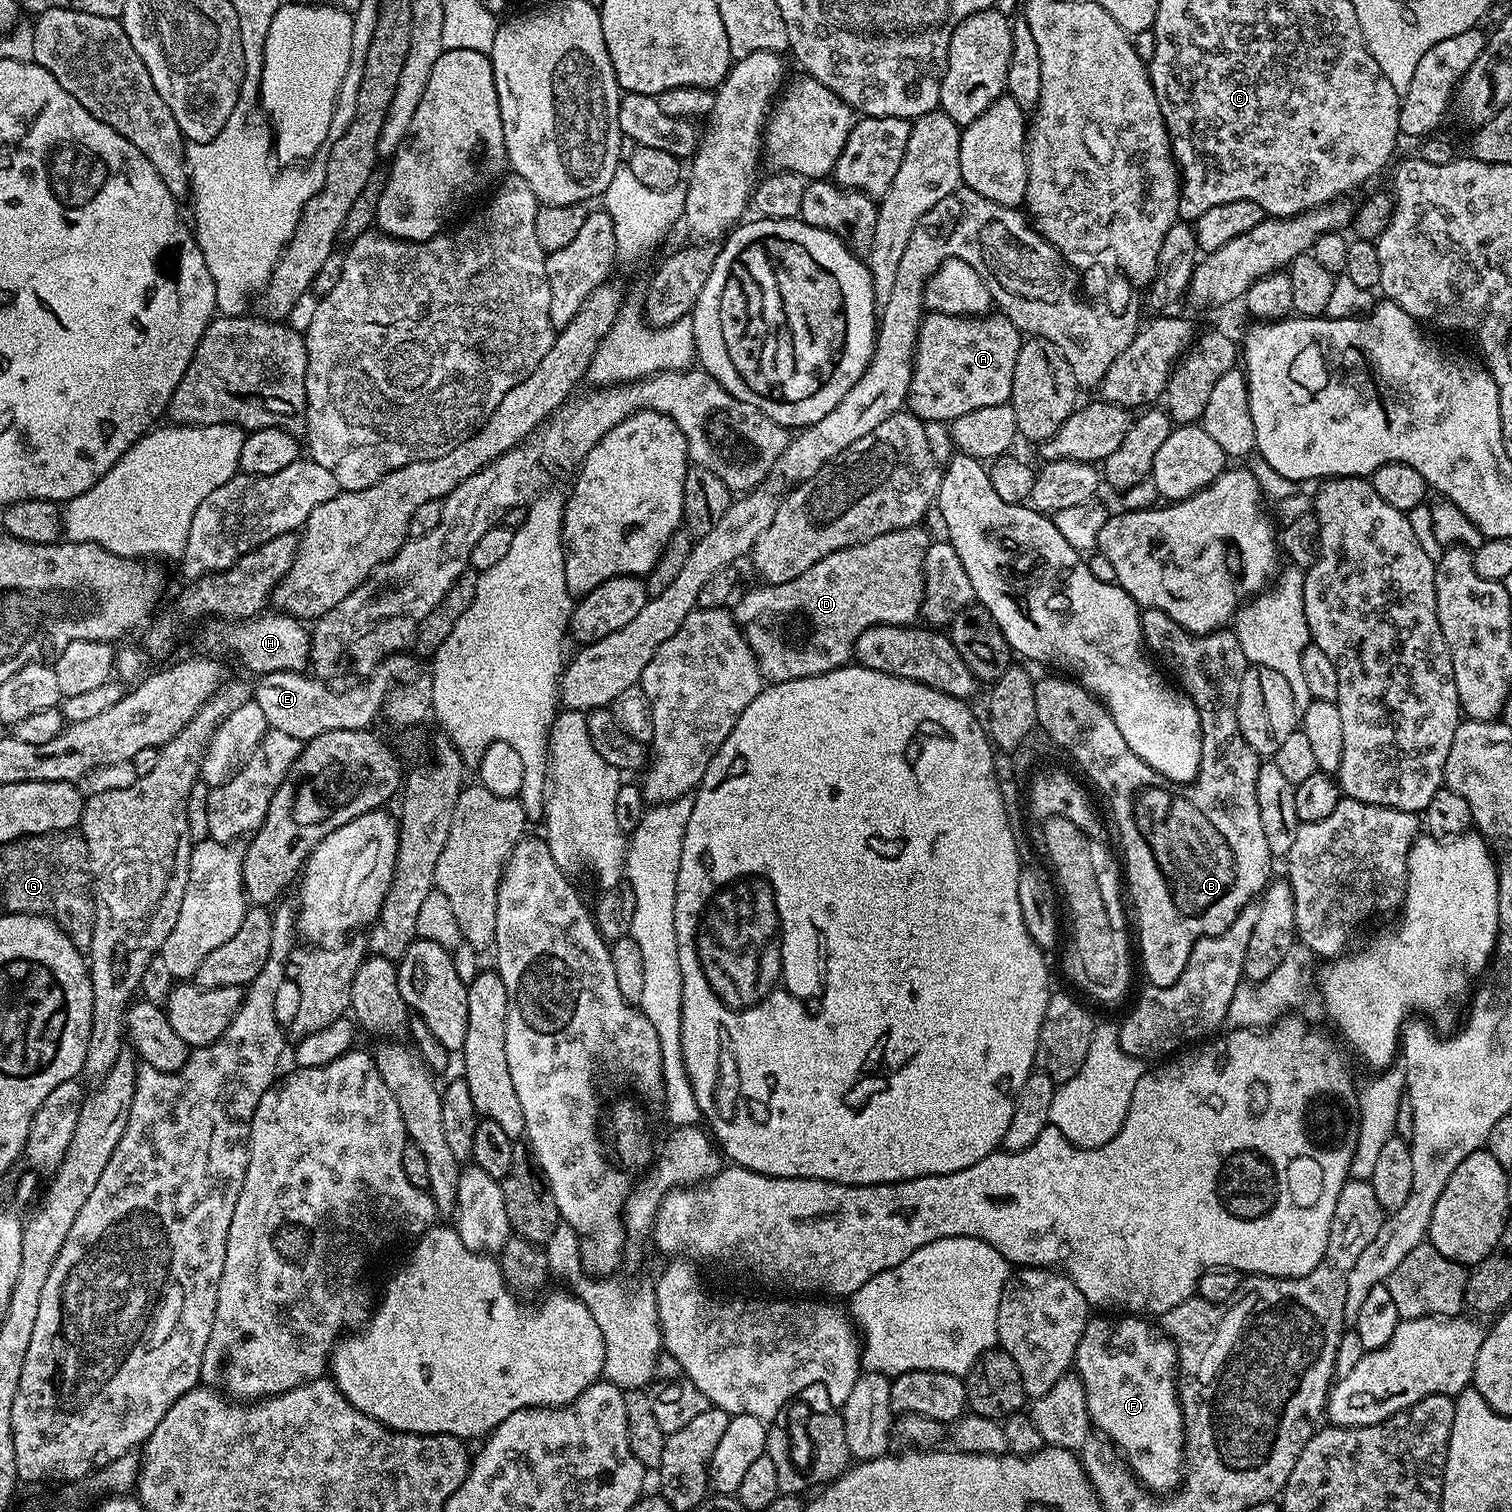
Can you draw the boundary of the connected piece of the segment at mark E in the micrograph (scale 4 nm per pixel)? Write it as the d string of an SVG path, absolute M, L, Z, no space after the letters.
M397 654L382 659L369 669L368 680L352 684L335 692L323 679L313 678L304 672L266 672L254 684L254 699L262 706L269 728L282 730L290 738L307 742L330 730L371 729L376 715L381 715L386 697L396 681L411 679L415 675L413 662L406 654Z

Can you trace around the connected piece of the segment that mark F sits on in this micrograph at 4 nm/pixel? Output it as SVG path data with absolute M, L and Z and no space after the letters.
M1124 1314L1121 1320L1096 1315L1082 1330L1074 1361L1075 1375L1086 1390L1091 1427L1119 1449L1143 1487L1153 1494L1171 1494L1180 1487L1185 1467L1176 1343L1139 1315Z

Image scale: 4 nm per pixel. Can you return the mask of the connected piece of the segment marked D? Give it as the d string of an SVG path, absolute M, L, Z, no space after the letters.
M924 526L894 530L890 534L870 538L865 544L855 544L846 550L838 550L834 554L822 558L822 562L810 566L810 570L806 570L806 574L798 574L798 578L794 578L790 582L759 586L760 588L754 589L753 592L745 591L734 605L734 615L737 624L744 629L744 637L747 638L749 646L754 650L756 661L765 681L777 684L778 682L790 682L794 678L810 678L811 676L821 676L830 670L838 670L845 667L853 659L858 636L870 626L878 626L879 624L915 625L921 619L920 604L924 601L924 559L929 543L930 537L928 537L928 532Z

